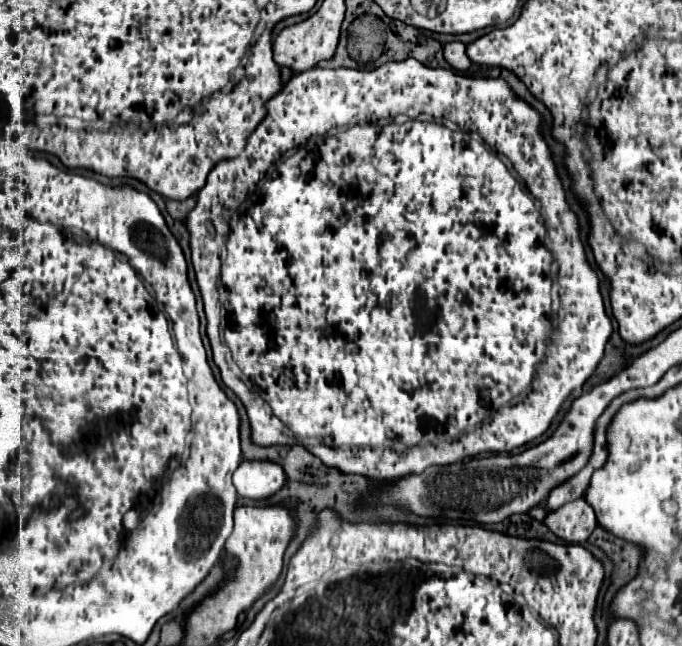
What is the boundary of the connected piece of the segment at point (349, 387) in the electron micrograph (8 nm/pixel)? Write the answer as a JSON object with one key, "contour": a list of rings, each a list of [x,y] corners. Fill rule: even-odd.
{"contour":[[[405,59],[405,61],[399,61],[399,63],[397,63],[397,61],[391,61],[391,63],[385,63],[385,65],[381,65],[381,67],[379,67],[379,69],[373,69],[373,71],[363,71],[363,69],[345,69],[345,67],[341,67],[341,69],[321,69],[321,67],[315,67],[315,69],[311,69],[311,71],[303,71],[303,73],[297,73],[297,75],[293,75],[293,77],[291,77],[291,79],[289,79],[289,81],[287,81],[287,83],[285,83],[285,87],[283,87],[283,89],[281,89],[281,91],[279,91],[279,93],[277,93],[277,95],[275,95],[275,97],[273,97],[273,99],[271,99],[271,101],[269,101],[269,103],[267,103],[267,111],[269,111],[269,113],[267,113],[267,117],[265,117],[265,119],[263,119],[263,121],[261,121],[261,125],[259,125],[259,127],[257,127],[257,129],[255,129],[255,131],[253,131],[253,133],[251,133],[251,137],[249,137],[249,139],[247,139],[247,145],[245,145],[245,151],[243,151],[243,153],[241,153],[241,155],[237,155],[237,157],[235,157],[235,159],[227,159],[227,161],[221,161],[221,163],[219,163],[219,165],[217,165],[217,167],[215,167],[215,169],[213,169],[213,171],[211,171],[211,173],[209,173],[209,177],[207,177],[207,183],[205,183],[205,187],[203,187],[203,189],[199,189],[199,193],[197,193],[197,205],[195,205],[195,209],[193,209],[193,211],[191,211],[191,213],[189,213],[189,217],[187,217],[187,229],[189,229],[189,233],[191,233],[191,262],[192,262],[192,265],[193,265],[193,267],[195,267],[195,275],[197,275],[197,281],[199,281],[199,287],[201,287],[201,295],[203,295],[203,303],[205,303],[205,313],[207,313],[207,335],[209,335],[209,339],[211,339],[211,347],[213,347],[213,361],[214,361],[214,363],[217,363],[217,367],[219,367],[219,369],[221,369],[221,377],[223,377],[223,383],[225,383],[225,385],[227,385],[227,387],[229,387],[229,389],[233,389],[233,391],[235,391],[235,395],[237,395],[237,397],[239,397],[239,399],[241,399],[241,401],[243,401],[243,405],[245,405],[245,409],[247,409],[247,415],[249,415],[249,421],[251,421],[251,439],[253,439],[253,443],[257,443],[257,445],[263,445],[263,447],[269,447],[269,445],[303,445],[303,447],[307,447],[307,449],[309,449],[309,451],[311,451],[311,453],[313,453],[313,455],[317,455],[317,457],[319,457],[319,459],[321,459],[321,461],[323,461],[323,463],[325,463],[325,465],[327,465],[327,467],[337,467],[337,469],[339,469],[339,471],[343,471],[343,473],[359,473],[359,475],[363,475],[363,477],[367,477],[367,479],[373,479],[373,481],[393,481],[393,479],[399,479],[399,477],[403,477],[403,475],[407,475],[407,473],[421,473],[421,471],[423,471],[423,469],[425,469],[425,467],[429,467],[429,465],[447,465],[447,463],[457,463],[457,461],[461,461],[461,459],[465,459],[465,457],[471,457],[471,455],[479,455],[479,453],[507,453],[507,451],[513,451],[513,449],[515,449],[515,447],[521,447],[521,445],[525,445],[525,443],[527,443],[527,441],[533,441],[533,439],[537,439],[537,437],[541,437],[541,435],[543,435],[543,433],[545,433],[545,431],[547,431],[547,429],[549,429],[549,425],[551,425],[551,421],[553,421],[553,417],[555,417],[555,415],[557,415],[557,413],[559,413],[559,409],[561,409],[561,405],[563,405],[563,401],[565,401],[565,399],[567,399],[567,397],[569,397],[569,393],[571,393],[571,391],[573,391],[573,389],[577,389],[577,387],[581,387],[581,385],[583,385],[583,383],[585,383],[585,381],[587,381],[587,379],[589,379],[589,375],[591,375],[591,373],[593,373],[593,371],[595,371],[595,367],[597,367],[597,363],[599,363],[599,361],[601,361],[601,357],[603,357],[603,353],[605,353],[605,343],[607,343],[607,341],[609,341],[609,335],[611,335],[611,331],[613,331],[613,327],[611,327],[611,319],[609,319],[609,317],[607,317],[607,315],[605,315],[605,307],[603,307],[603,299],[601,299],[601,293],[599,293],[599,279],[597,279],[597,275],[595,275],[595,271],[593,271],[593,269],[591,269],[591,267],[589,267],[589,263],[587,263],[587,259],[585,259],[585,251],[583,251],[583,245],[581,245],[581,241],[579,241],[579,225],[577,225],[577,217],[575,217],[575,213],[571,213],[571,209],[569,209],[569,205],[567,205],[567,201],[565,201],[565,193],[563,193],[563,189],[561,189],[561,181],[559,181],[559,177],[557,177],[557,173],[555,173],[555,165],[553,165],[553,161],[551,161],[551,153],[549,153],[549,149],[547,149],[547,143],[545,143],[545,141],[543,141],[543,137],[541,137],[541,133],[539,133],[539,113],[537,113],[537,111],[535,111],[535,109],[531,109],[531,107],[529,107],[529,105],[527,105],[527,103],[523,103],[523,101],[521,101],[521,99],[517,99],[517,97],[515,97],[515,95],[513,95],[513,91],[511,91],[511,89],[509,89],[509,85],[507,85],[507,83],[505,83],[505,81],[503,81],[503,79],[473,79],[473,77],[461,77],[461,75],[455,75],[455,73],[453,73],[453,71],[449,71],[449,69],[431,69],[431,67],[425,67],[425,65],[421,65],[421,63],[419,63],[419,61],[415,61],[415,59]],[[421,113],[429,113],[429,115],[439,115],[439,113],[441,113],[441,115],[443,115],[443,117],[447,117],[447,119],[451,119],[451,121],[453,121],[453,123],[457,123],[457,125],[449,125],[449,123],[441,123],[441,121],[427,121],[427,123],[423,123],[423,121],[415,121],[415,119],[417,119],[417,117],[419,117],[419,115],[421,115]],[[397,115],[399,115],[399,117],[401,117],[401,119],[403,119],[403,123],[401,123],[401,121],[399,121],[399,123],[395,123],[395,117],[397,117]],[[485,143],[487,143],[487,145],[491,145],[491,147],[493,147],[493,149],[495,149],[495,151],[497,151],[497,153],[498,153],[498,154],[501,154],[501,155],[505,155],[505,157],[507,157],[507,159],[509,159],[509,161],[511,161],[511,163],[513,163],[513,167],[515,167],[515,169],[517,169],[517,173],[519,173],[519,175],[521,175],[521,179],[523,179],[523,181],[525,181],[525,187],[527,187],[527,189],[525,189],[525,187],[523,187],[523,185],[521,185],[521,181],[519,181],[519,179],[517,179],[517,177],[513,177],[513,175],[511,175],[511,173],[509,173],[509,171],[507,171],[507,167],[505,167],[505,165],[503,165],[503,163],[501,163],[501,159],[499,159],[499,155],[497,155],[497,153],[495,153],[495,151],[491,151],[491,149],[487,149],[487,145],[485,145]],[[531,195],[533,195],[533,197],[535,197],[535,199],[537,199],[537,201],[541,201],[541,213],[539,213],[539,209],[537,209],[537,207],[535,207],[535,201],[533,201],[533,197],[531,197]],[[551,255],[553,255],[553,261],[555,261],[555,263],[557,263],[557,271],[555,271],[555,273],[553,273],[553,271],[551,271],[551,269],[553,269],[553,261],[551,261]],[[553,279],[557,279],[557,285],[559,285],[559,301],[561,301],[561,307],[559,307],[559,311],[557,311],[557,327],[555,327],[555,333],[551,333],[551,323],[549,323],[549,317],[551,317],[551,287],[553,287]],[[219,299],[221,299],[221,305],[223,305],[223,321],[221,321],[221,327],[223,327],[223,335],[225,335],[225,341],[227,341],[227,345],[229,345],[229,347],[227,347],[227,345],[225,345],[225,343],[223,343],[223,341],[221,341],[221,333],[219,333]],[[549,335],[551,335],[551,349],[549,349],[549,351],[547,351],[547,361],[543,361],[543,357],[545,357],[545,349],[547,349],[547,339],[549,339]]]}

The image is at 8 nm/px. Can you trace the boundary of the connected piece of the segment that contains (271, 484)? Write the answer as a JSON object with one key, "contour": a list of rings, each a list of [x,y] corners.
{"contour":[[[241,461],[233,485],[241,497],[267,499],[283,487],[283,467],[271,461]]]}

